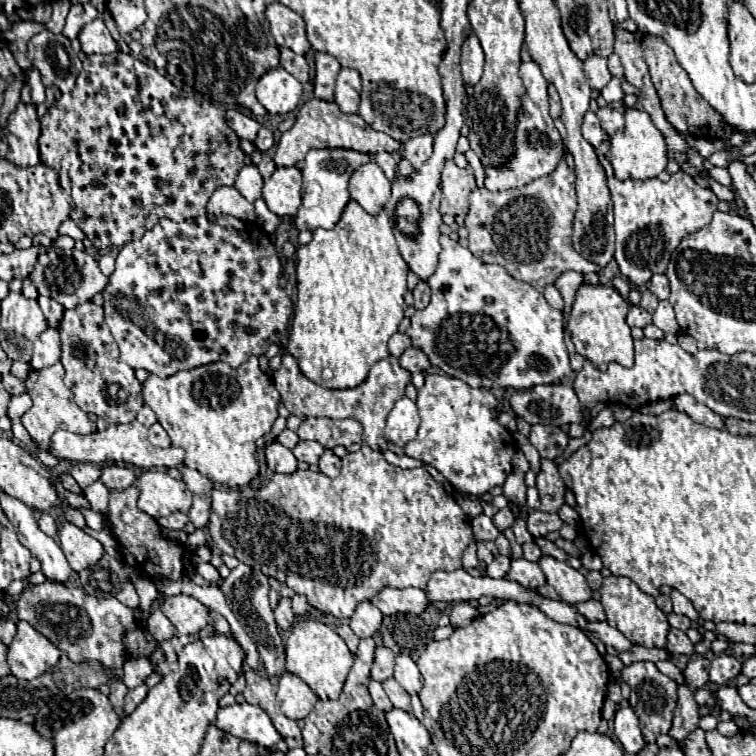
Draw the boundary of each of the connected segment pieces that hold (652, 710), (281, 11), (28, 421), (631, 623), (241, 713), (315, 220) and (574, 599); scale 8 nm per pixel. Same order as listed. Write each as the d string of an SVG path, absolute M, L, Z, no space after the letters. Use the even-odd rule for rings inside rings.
M640 661L624 667L622 671L614 673L614 681L624 681L630 685L630 707L638 715L640 729L644 735L646 743L654 743L660 733L668 733L672 727L672 717L674 717L674 707L678 703L678 685L674 679L666 677L664 673L658 671L658 667L650 661Z
M274 1L266 9L266 17L270 21L270 31L278 47L288 47L298 55L306 55L310 51L310 43L304 31L304 19L298 13Z
M56 363L52 367L40 369L40 371L30 371L30 375L26 379L26 391L30 393L34 405L22 415L22 425L28 429L28 433L32 435L32 439L42 449L50 447L50 437L58 429L66 429L66 431L82 433L82 435L88 435L88 433L96 431L96 423L92 423L88 419L88 415L72 401L74 395L64 385L64 367L62 367L62 363Z
M610 575L604 579L600 587L600 595L602 595L600 603L604 605L606 621L618 631L622 631L634 645L642 645L642 647L664 647L666 645L666 635L670 631L666 613L658 609L654 603L654 597L642 593L636 587L636 583L632 583L632 579Z
M234 703L228 707L220 707L212 725L238 739L246 739L264 747L274 747L282 739L266 711L250 703Z
M312 149L308 151L304 163L300 165L302 171L302 209L298 209L294 223L300 231L308 229L314 231L318 227L332 229L340 215L350 201L348 195L348 179L352 171L358 171L364 163L370 161L368 153L352 151L352 149Z
M542 557L540 569L546 575L548 585L556 589L556 593L568 603L584 603L592 599L592 591L584 579L584 575L572 569L568 563L556 561L554 557Z

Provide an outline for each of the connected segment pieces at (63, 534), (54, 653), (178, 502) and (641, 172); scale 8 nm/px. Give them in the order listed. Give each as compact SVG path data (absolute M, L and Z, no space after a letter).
M64 523L60 527L60 547L74 571L82 571L86 567L92 567L92 563L98 563L104 555L104 547L100 541L84 533L72 523Z
M18 621L14 641L8 645L8 667L18 679L36 679L52 669L60 659L60 651L40 635L30 623Z
M144 471L136 479L140 489L138 509L154 519L168 517L174 511L188 513L192 505L192 495L184 481L172 479L166 471Z
M628 109L624 113L626 127L624 131L616 133L610 139L610 163L614 167L614 175L618 179L652 179L658 177L668 163L666 157L666 143L656 125L652 123L650 115L642 109Z

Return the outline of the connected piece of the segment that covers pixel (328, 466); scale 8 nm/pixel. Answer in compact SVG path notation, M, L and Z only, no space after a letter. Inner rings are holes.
M326 449L324 451L324 455L320 457L320 471L326 475L326 477L336 477L338 473L340 473L340 467L342 467L342 463L340 463L340 457L336 457L330 449Z

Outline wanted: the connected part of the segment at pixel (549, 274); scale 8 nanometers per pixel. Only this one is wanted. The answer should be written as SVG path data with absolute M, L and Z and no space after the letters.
M560 163L556 171L552 171L546 177L540 177L532 181L526 187L510 189L492 193L486 189L474 189L470 193L470 211L468 221L464 221L464 227L468 223L468 249L484 263L496 263L502 265L514 279L520 279L524 283L530 283L536 291L544 291L546 285L552 285L564 271L578 271L582 275L586 273L598 273L600 267L596 263L586 261L580 253L572 247L572 219L576 213L576 191L574 191L574 173L566 163Z

